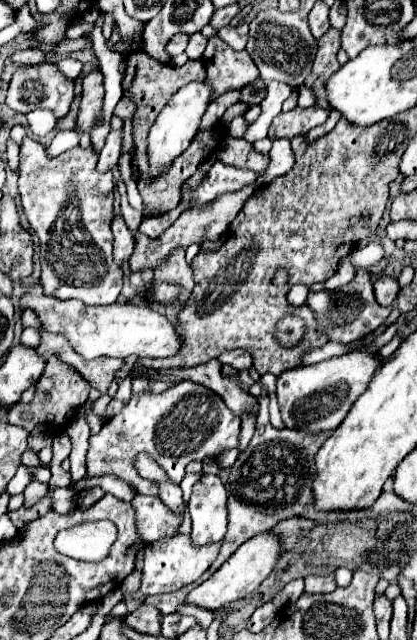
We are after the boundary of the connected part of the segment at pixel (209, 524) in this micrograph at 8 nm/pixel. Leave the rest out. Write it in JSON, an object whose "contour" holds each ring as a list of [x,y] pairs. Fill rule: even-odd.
{"contour":[[[203,474],[193,486],[189,500],[189,514],[193,520],[191,540],[197,546],[217,542],[227,530],[227,490],[219,476]]]}

